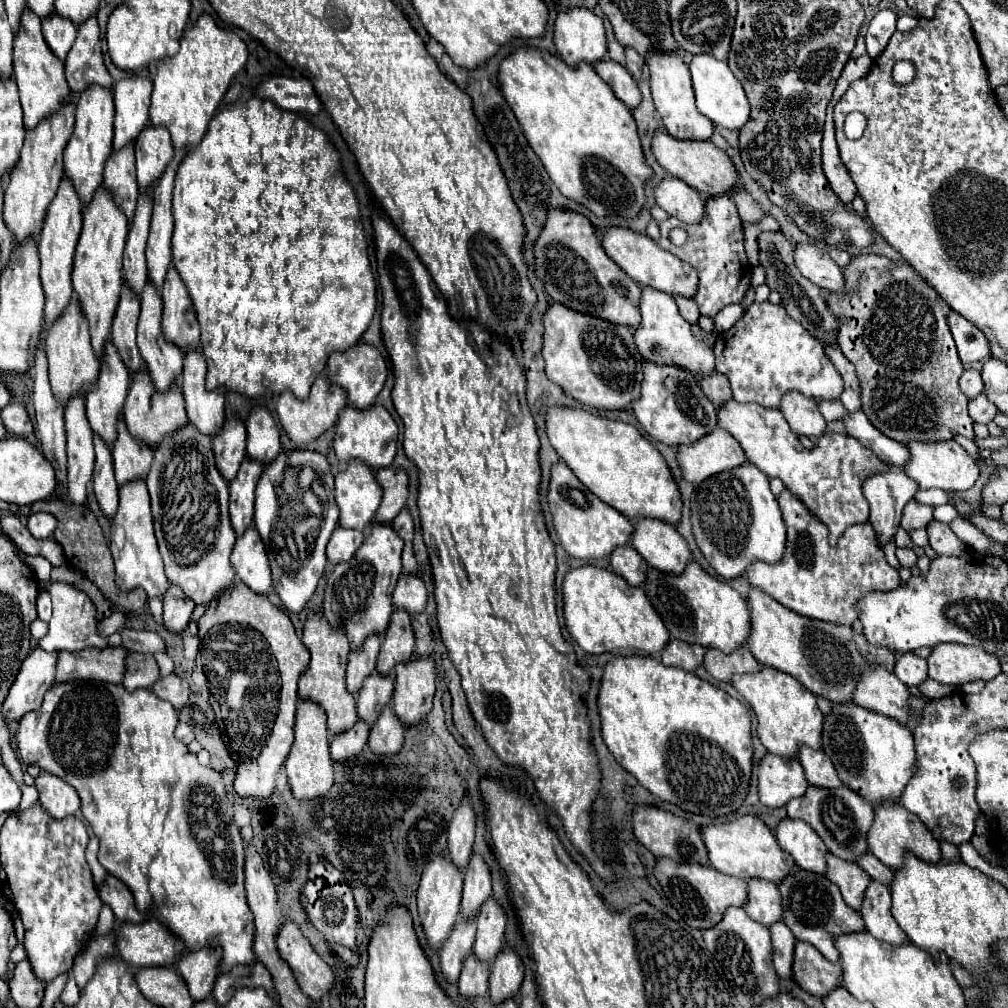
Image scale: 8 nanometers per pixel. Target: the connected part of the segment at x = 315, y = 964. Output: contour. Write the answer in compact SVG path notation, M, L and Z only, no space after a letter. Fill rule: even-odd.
M286 919L276 935L276 951L290 963L298 985L310 999L322 999L322 995L332 987L332 969L316 955L308 939L302 935L292 919Z

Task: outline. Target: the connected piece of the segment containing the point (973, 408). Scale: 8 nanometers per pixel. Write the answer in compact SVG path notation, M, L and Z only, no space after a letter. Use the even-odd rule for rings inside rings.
M980 393L978 397L970 399L970 403L968 403L968 413L970 413L970 417L972 417L976 423L984 423L984 425L986 425L986 423L994 421L998 409L986 399L984 393Z

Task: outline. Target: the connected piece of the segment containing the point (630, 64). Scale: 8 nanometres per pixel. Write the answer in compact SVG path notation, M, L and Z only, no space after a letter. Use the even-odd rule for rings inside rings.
M624 47L624 53L626 53L626 69L636 77L636 79L640 79L640 69L642 69L642 65L644 65L644 57L642 55L638 55L634 49L630 49L630 47Z

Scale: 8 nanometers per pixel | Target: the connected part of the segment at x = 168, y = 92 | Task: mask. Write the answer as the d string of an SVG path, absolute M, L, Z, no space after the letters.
M200 15L196 25L184 31L180 51L172 59L164 59L156 65L150 123L154 127L162 125L170 131L174 149L190 151L198 145L210 125L210 119L220 109L234 75L244 67L246 57L246 45L238 35L220 29L210 15Z

